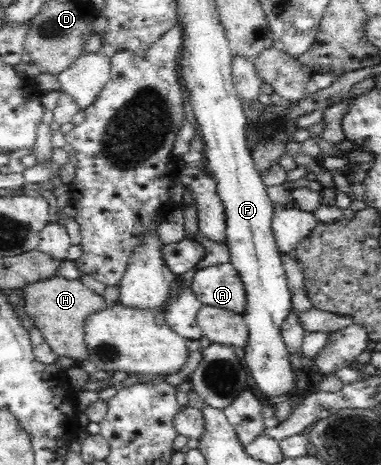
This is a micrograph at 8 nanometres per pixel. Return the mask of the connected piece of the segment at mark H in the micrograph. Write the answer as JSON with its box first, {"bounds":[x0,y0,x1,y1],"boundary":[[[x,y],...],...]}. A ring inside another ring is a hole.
{"bounds":[21,276,107,362],"boundary":[[[62,276],[50,277],[36,281],[22,288],[24,291],[24,306],[21,311],[32,317],[34,325],[57,357],[67,357],[77,362],[89,358],[89,349],[85,344],[85,319],[105,309],[107,301],[103,296],[86,287],[81,280],[66,279]]]}

